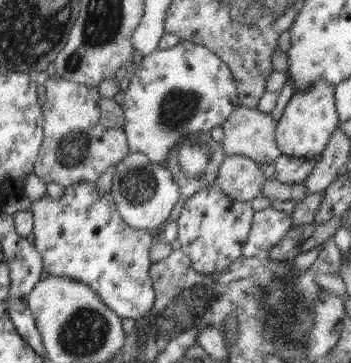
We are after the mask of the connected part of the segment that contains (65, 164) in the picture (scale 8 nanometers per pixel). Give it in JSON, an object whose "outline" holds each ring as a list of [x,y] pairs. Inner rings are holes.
{"outline":[[[58,74],[49,76],[44,86],[47,89],[47,94],[45,105],[42,106],[43,138],[32,172],[46,184],[56,182],[66,187],[70,184],[85,181],[95,185],[99,176],[109,166],[116,166],[129,154],[127,137],[124,131],[123,106],[116,104],[111,99],[102,98],[99,90],[95,87],[65,80]],[[111,124],[115,124],[112,132],[108,130]]]}

